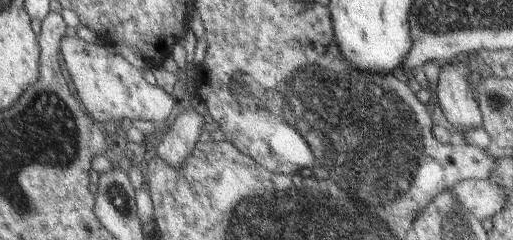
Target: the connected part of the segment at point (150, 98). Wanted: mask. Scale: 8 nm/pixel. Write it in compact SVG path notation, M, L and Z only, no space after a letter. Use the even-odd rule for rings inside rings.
M78 36L64 37L61 52L67 61L69 72L77 95L84 102L86 109L100 122L113 121L154 121L166 124L168 115L178 109L179 102L173 101L157 84L148 84L140 74L141 71L128 64L119 54L112 53L107 43L88 42Z

